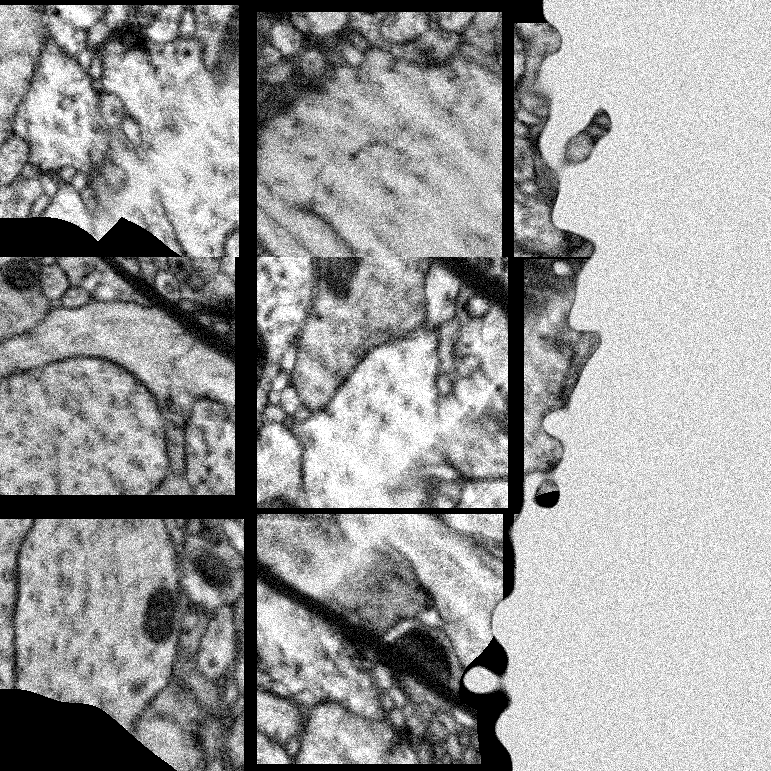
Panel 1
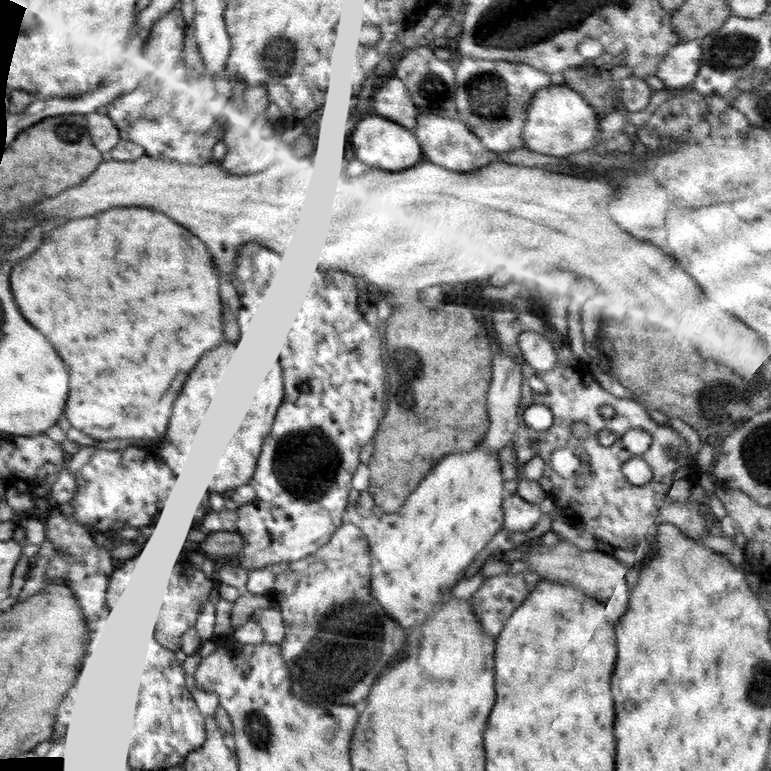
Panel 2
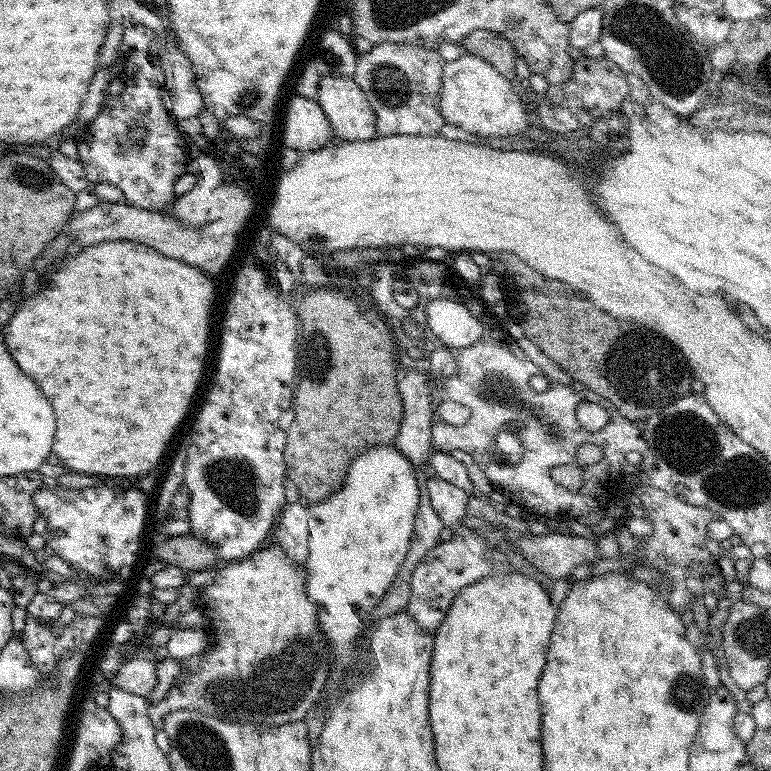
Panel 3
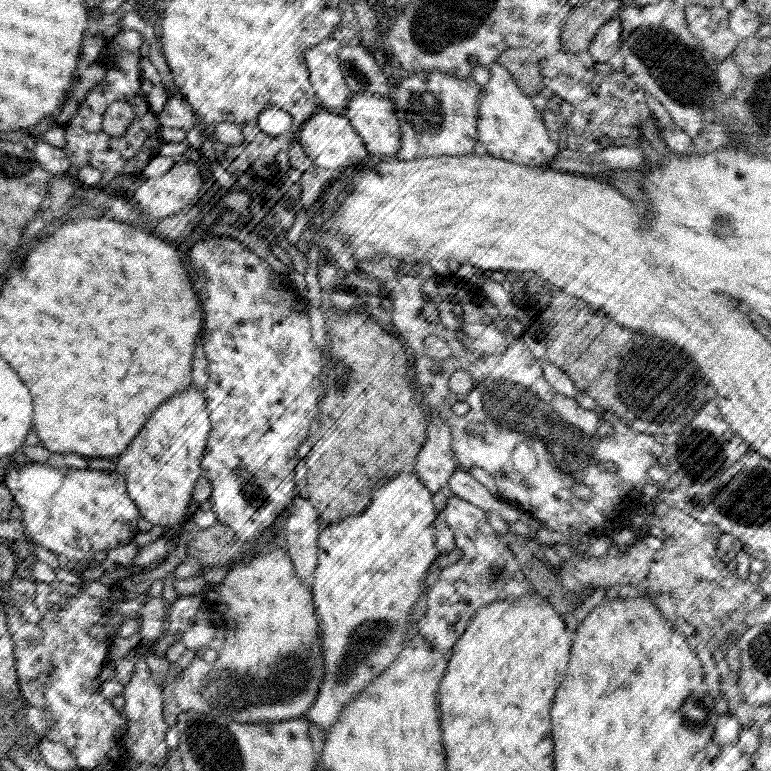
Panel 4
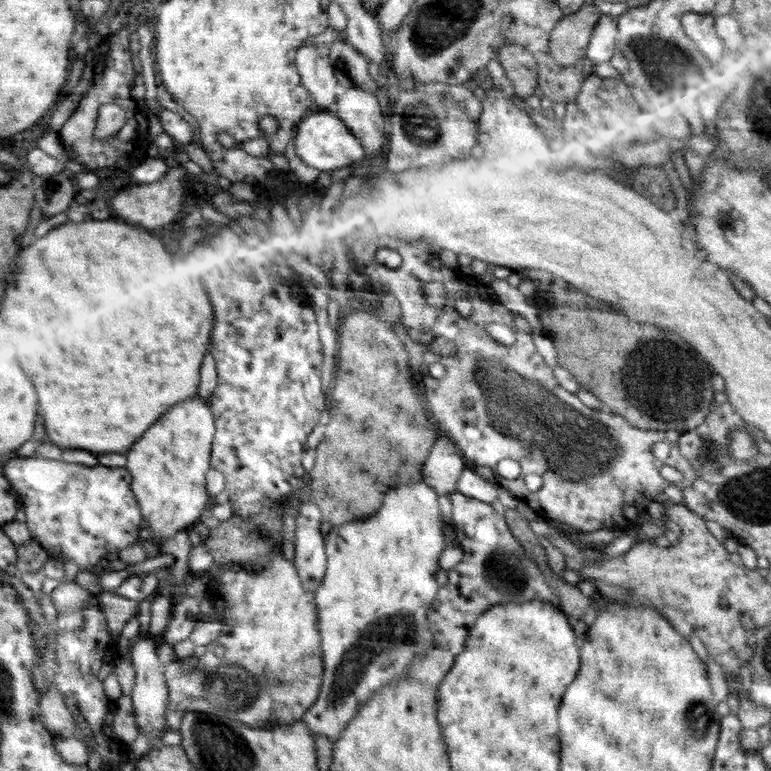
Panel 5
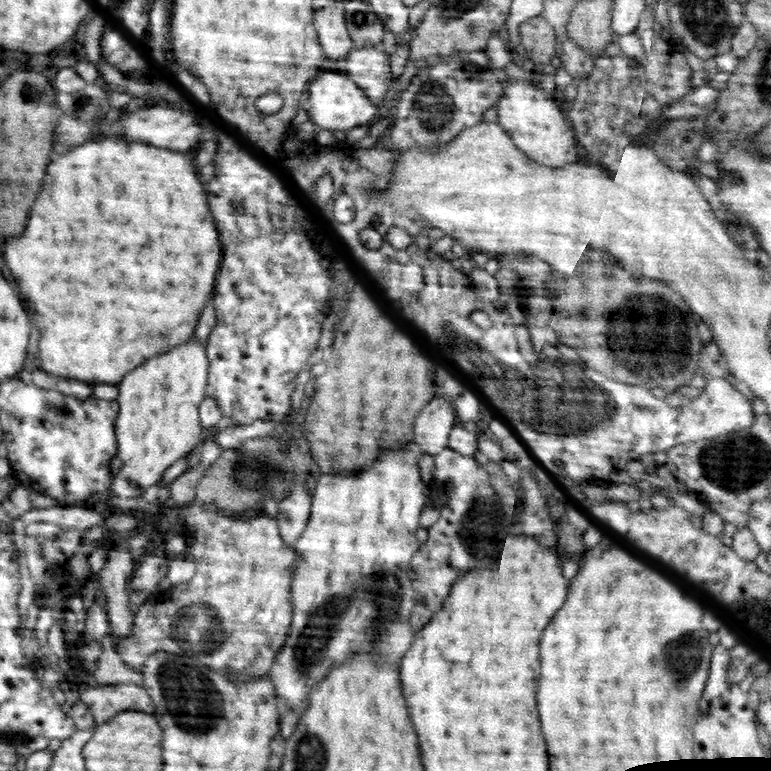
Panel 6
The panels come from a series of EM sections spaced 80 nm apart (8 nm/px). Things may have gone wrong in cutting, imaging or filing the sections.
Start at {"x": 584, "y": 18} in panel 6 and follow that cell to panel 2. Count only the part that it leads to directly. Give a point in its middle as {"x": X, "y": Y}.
{"x": 706, "y": 10}

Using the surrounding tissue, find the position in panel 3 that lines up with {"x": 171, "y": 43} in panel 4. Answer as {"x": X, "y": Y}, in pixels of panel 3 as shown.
{"x": 179, "y": 36}

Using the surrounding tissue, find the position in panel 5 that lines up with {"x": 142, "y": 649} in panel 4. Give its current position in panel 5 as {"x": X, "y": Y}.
{"x": 149, "y": 646}

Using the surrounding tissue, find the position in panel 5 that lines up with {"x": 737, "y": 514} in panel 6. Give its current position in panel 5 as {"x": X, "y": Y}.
{"x": 767, "y": 546}

